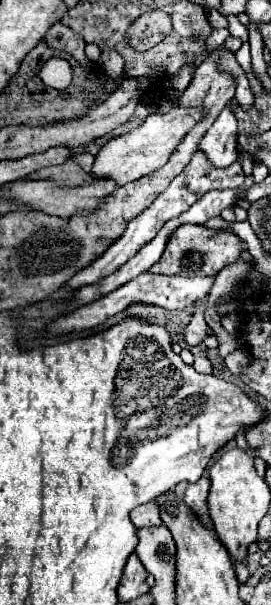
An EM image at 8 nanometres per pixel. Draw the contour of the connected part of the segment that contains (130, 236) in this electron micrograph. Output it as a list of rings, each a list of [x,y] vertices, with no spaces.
[[[198,149],[196,155],[192,157],[192,161],[184,167],[184,171],[172,179],[172,183],[166,187],[164,193],[160,193],[158,199],[154,199],[152,207],[146,207],[136,219],[128,221],[126,225],[126,231],[98,257],[94,259],[88,267],[80,269],[70,281],[68,281],[68,287],[72,289],[78,289],[78,287],[84,287],[84,285],[90,285],[90,283],[96,283],[96,279],[100,279],[102,275],[110,275],[114,273],[120,263],[124,263],[126,259],[130,259],[144,243],[152,241],[156,237],[156,231],[160,231],[160,227],[168,221],[168,219],[174,219],[178,217],[180,213],[188,211],[204,193],[212,191],[212,189],[230,189],[230,187],[240,187],[244,183],[244,173],[242,173],[242,165],[238,161],[234,161],[232,165],[224,167],[224,169],[218,169],[218,167],[212,167],[212,163],[208,163],[208,157]]]

